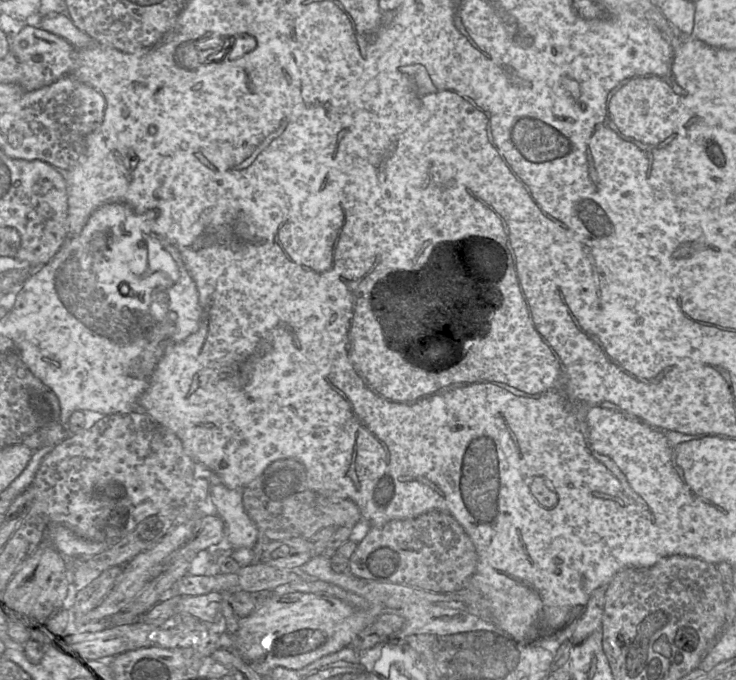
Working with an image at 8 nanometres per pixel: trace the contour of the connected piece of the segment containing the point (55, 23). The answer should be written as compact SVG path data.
M65 12L51 13L43 16L40 28L65 39L75 49L86 49L97 45L91 37L74 25Z

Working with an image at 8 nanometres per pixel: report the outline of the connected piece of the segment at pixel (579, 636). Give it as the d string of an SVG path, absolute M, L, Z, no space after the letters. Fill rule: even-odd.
M608 584L594 590L582 615L570 625L570 642L576 646L584 642L594 631L602 629L605 593Z

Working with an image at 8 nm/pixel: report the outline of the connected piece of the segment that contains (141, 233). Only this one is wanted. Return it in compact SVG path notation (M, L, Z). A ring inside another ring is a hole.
M108 203L97 208L89 217L82 231L68 236L66 242L45 265L37 268L22 284L12 310L3 321L6 322L8 338L12 339L16 351L30 371L48 386L58 397L61 407L61 421L67 424L74 411L96 411L104 415L129 413L138 408L138 400L146 390L151 376L163 352L171 343L181 342L193 335L199 328L202 308L194 280L190 276L177 246L154 231L151 217L135 212L125 203Z

